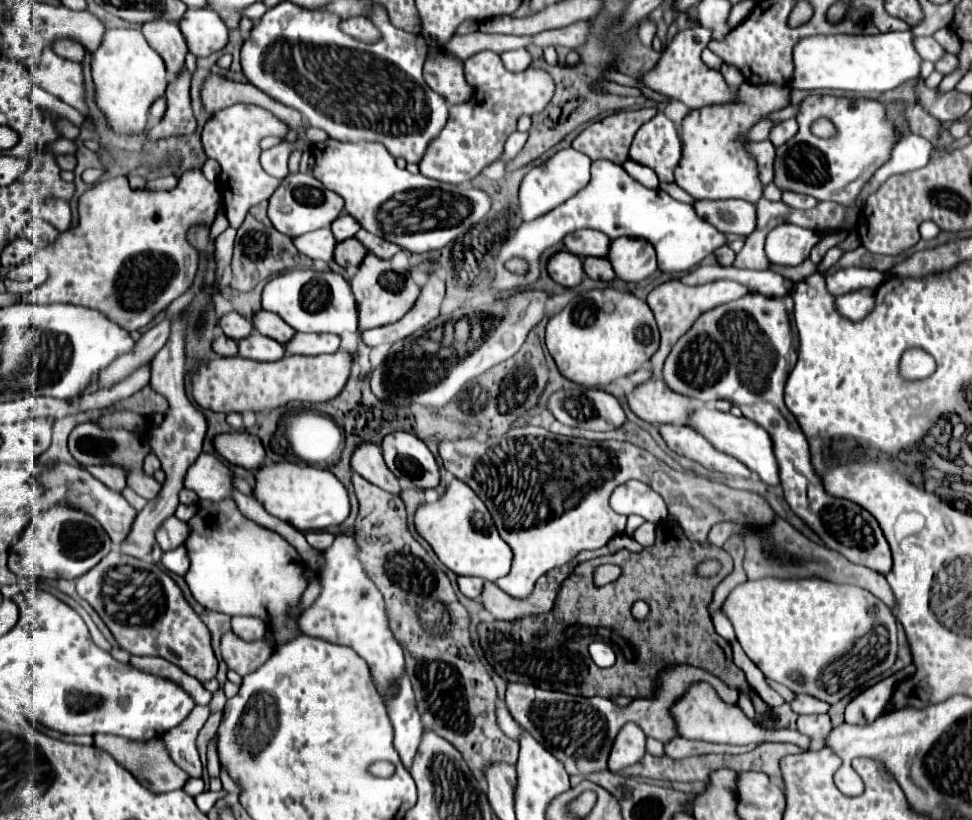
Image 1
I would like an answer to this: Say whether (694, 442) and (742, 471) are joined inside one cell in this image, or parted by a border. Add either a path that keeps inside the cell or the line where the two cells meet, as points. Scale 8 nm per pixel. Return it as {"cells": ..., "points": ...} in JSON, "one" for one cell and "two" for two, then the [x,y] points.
{"cells":"one","points":[[716,458]]}

